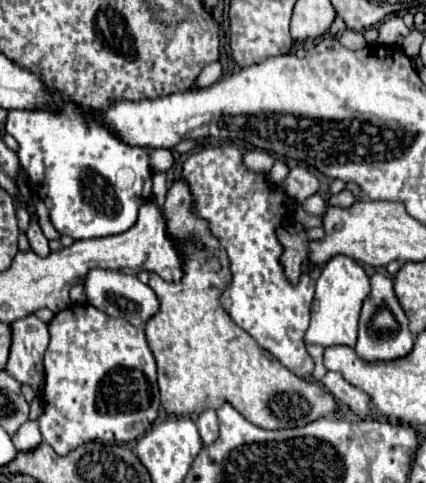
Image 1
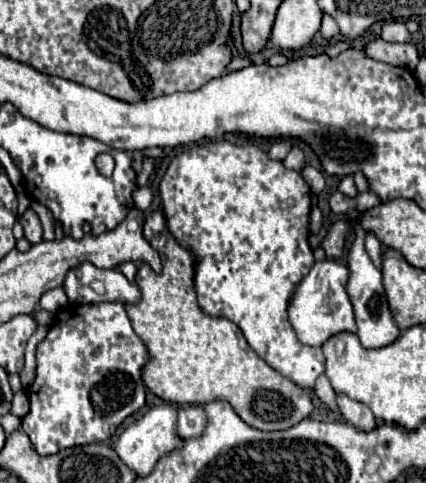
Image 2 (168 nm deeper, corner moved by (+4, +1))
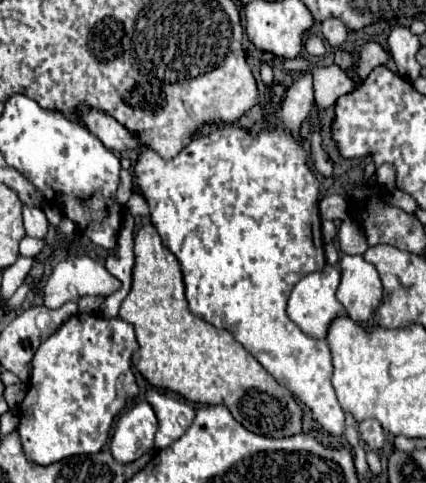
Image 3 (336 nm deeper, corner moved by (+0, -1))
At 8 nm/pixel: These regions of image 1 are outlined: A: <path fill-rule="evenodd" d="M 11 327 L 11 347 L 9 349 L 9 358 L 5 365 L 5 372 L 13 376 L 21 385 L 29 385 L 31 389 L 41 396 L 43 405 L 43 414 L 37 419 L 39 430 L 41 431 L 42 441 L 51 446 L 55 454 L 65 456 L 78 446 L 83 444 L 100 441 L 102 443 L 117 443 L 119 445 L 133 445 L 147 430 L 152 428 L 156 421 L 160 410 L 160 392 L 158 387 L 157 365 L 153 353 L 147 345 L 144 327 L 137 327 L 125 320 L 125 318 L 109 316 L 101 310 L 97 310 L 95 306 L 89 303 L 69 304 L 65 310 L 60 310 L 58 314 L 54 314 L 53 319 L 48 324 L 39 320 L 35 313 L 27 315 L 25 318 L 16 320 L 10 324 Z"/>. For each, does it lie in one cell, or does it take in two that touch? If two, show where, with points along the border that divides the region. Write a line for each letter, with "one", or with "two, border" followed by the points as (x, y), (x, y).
A: two, border (48, 325), (49, 338), (42, 359), (45, 374), (40, 395)

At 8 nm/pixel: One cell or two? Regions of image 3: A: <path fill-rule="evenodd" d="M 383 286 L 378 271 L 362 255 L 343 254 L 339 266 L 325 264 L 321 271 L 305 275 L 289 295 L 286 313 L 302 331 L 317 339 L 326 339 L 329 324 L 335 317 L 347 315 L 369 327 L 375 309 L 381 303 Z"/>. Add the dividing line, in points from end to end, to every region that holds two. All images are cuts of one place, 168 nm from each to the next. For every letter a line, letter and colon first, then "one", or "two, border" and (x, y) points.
A: two, border (339, 266), (340, 279), (335, 295), (346, 314)

